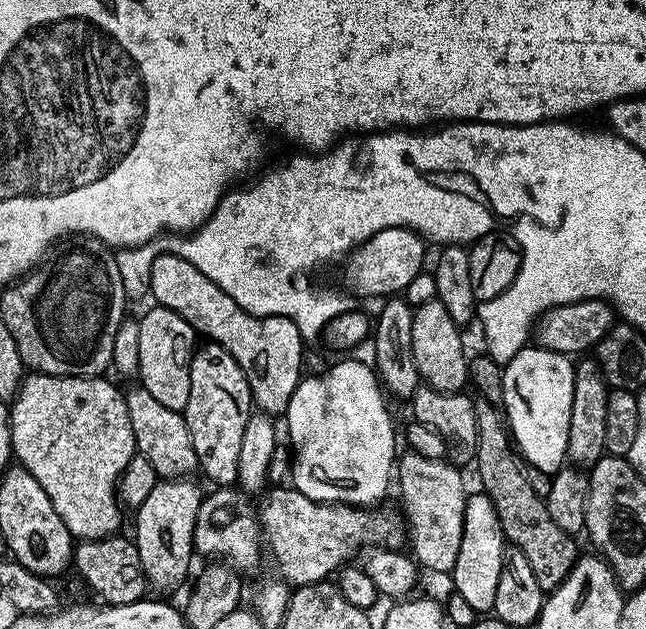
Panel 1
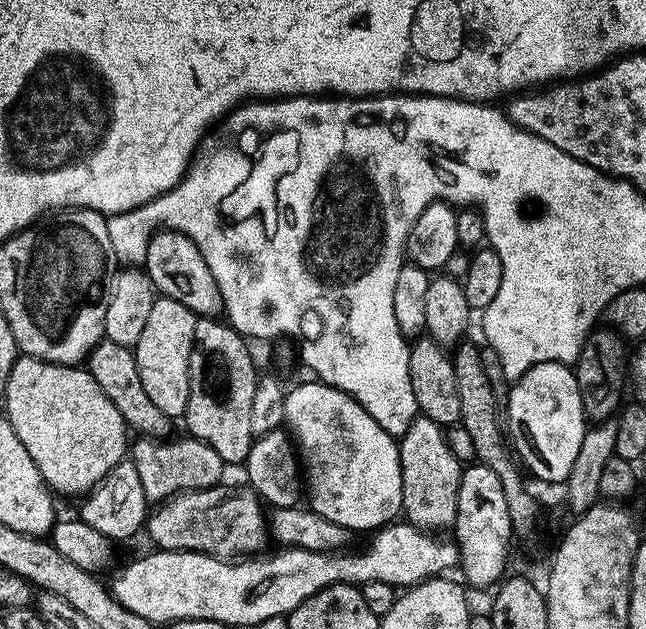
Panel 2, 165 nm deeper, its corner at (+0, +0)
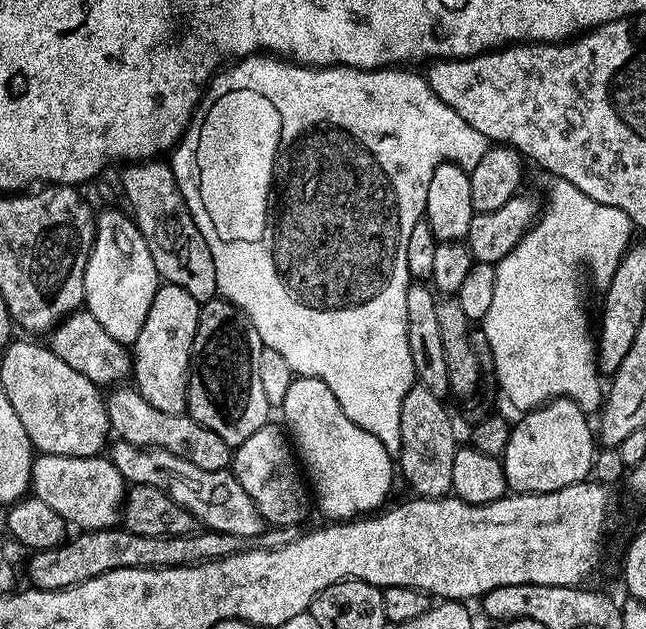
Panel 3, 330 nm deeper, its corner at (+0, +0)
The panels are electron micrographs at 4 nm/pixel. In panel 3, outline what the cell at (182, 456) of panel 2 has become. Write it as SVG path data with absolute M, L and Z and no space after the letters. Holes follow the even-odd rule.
M116 386L107 393L108 423L117 437L139 448L165 448L178 454L202 470L225 470L232 463L233 445L222 442L214 430L202 426L187 414L166 414L150 406L146 398L132 386ZM117 432L117 433L116 433Z

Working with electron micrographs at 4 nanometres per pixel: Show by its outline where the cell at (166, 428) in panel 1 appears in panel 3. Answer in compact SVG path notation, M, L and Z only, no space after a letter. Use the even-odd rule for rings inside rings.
M77 310L65 316L51 332L46 336L46 347L66 366L71 366L73 370L78 370L82 378L90 378L97 386L116 386L133 375L134 356L129 345L118 342L107 330L98 323L98 318L86 310Z

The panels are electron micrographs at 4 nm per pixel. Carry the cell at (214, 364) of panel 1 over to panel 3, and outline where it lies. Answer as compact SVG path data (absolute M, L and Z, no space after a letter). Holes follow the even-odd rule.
M213 298L201 307L188 363L186 412L202 426L214 430L222 442L233 446L246 442L254 430L270 420L266 394L257 373L261 347L254 326L230 301Z

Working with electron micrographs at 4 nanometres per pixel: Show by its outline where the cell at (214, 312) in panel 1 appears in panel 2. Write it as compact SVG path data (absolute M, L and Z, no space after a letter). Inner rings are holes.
M160 230L148 241L148 250L144 254L143 267L152 280L152 286L160 296L169 296L200 318L212 318L223 309L224 299L210 274L210 266L202 258L196 243L183 232Z

